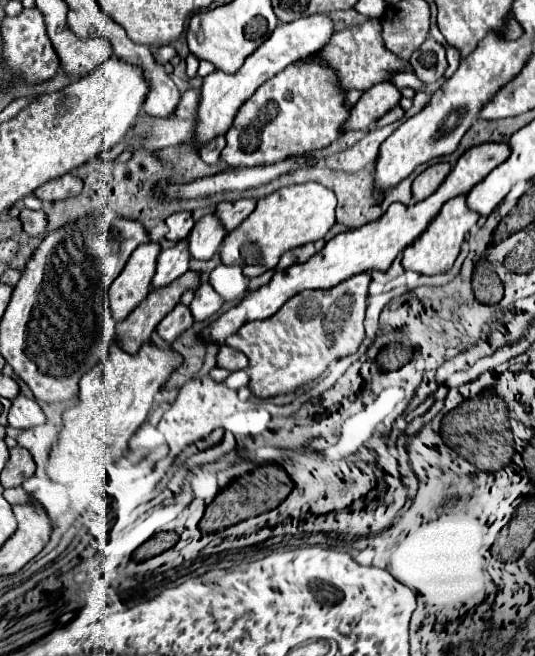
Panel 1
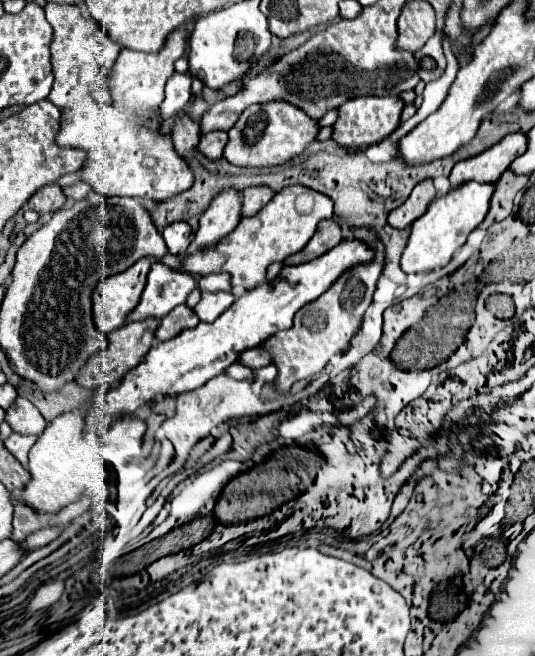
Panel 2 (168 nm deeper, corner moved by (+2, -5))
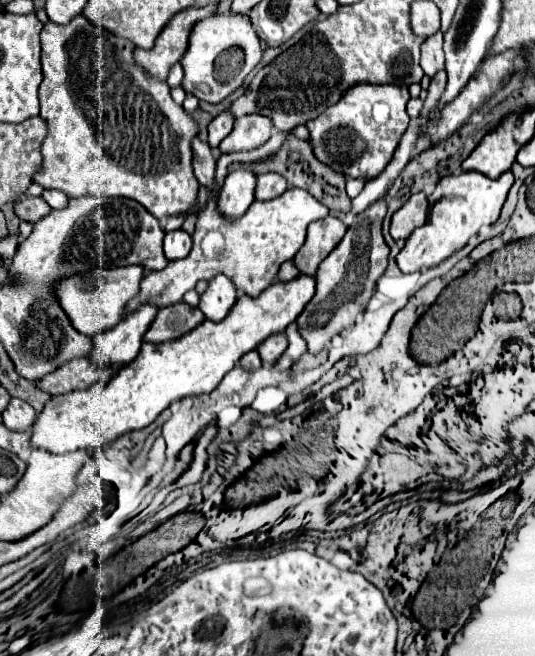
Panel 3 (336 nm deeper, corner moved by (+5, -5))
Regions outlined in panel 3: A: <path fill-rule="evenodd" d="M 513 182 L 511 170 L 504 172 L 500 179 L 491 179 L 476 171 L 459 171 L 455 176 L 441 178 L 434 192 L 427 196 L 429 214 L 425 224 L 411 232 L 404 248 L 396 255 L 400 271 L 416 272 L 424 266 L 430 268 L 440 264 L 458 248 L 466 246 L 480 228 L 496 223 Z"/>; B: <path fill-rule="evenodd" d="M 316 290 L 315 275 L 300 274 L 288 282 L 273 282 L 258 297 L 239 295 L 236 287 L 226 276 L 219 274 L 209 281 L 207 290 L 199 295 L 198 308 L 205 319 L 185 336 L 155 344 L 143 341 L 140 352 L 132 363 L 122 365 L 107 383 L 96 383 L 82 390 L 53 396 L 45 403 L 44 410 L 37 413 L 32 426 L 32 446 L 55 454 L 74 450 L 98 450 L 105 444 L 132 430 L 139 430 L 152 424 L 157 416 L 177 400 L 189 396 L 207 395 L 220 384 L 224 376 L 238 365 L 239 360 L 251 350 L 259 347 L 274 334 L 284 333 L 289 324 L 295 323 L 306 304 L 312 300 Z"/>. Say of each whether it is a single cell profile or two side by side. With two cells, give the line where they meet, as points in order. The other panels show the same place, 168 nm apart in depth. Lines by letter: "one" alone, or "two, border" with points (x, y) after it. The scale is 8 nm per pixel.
A: one
B: two, border (238, 294), (224, 317), (218, 321), (205, 319)

